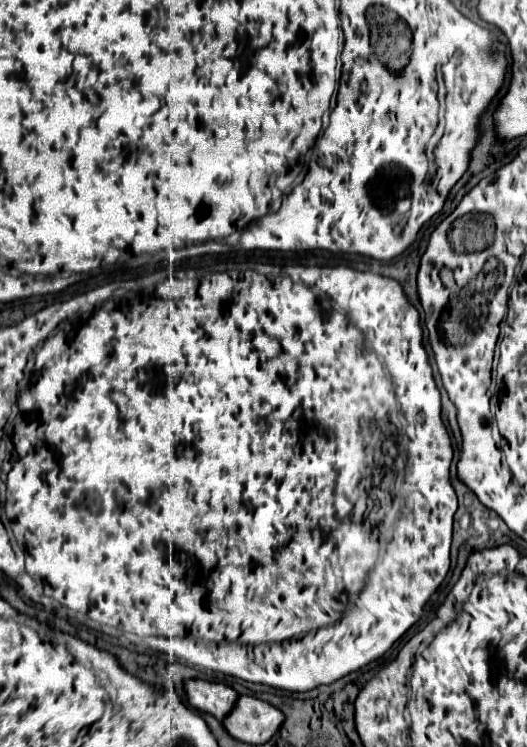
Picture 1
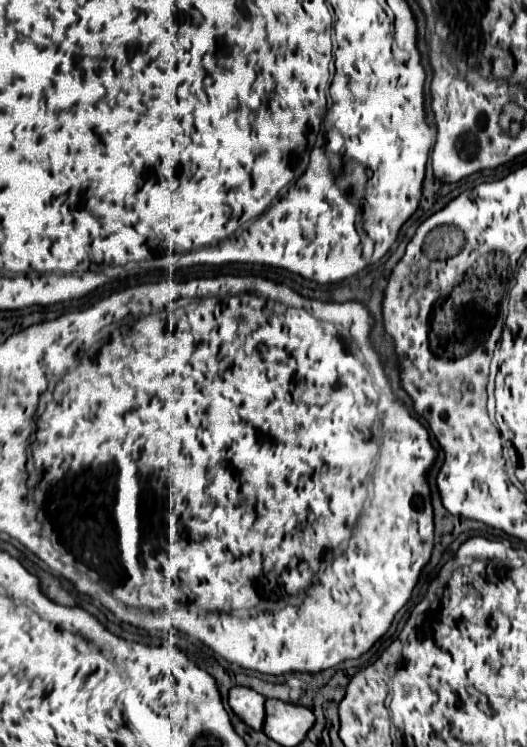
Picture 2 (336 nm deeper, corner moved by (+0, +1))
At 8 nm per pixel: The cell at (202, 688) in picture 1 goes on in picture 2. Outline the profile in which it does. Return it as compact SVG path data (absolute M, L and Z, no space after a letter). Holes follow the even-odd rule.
M234 686L228 692L228 704L230 704L232 712L254 730L262 730L264 700L266 700L264 696L260 696L252 688L244 688L244 686Z

